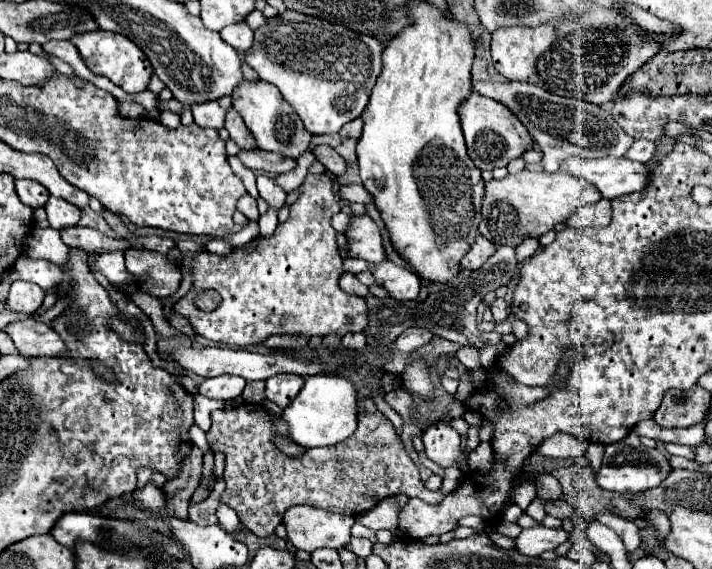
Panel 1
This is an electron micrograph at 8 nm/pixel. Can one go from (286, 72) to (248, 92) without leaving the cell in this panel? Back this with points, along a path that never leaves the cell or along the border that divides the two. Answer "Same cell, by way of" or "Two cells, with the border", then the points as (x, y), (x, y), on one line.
Two cells, with the border (261, 80), (272, 83), (281, 92), (285, 101), (293, 107), (301, 118), (305, 129), (313, 136)

